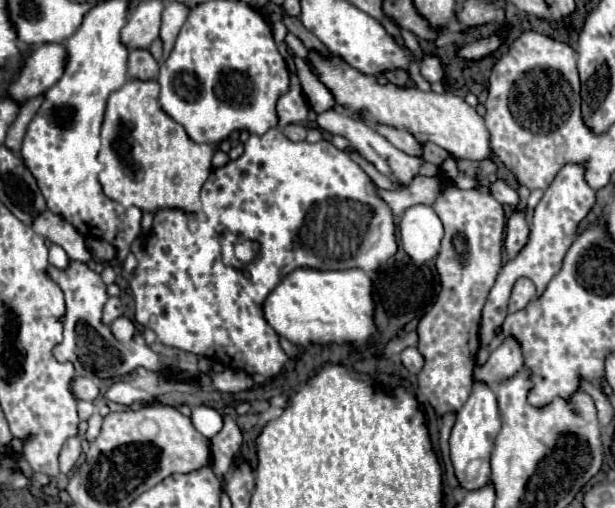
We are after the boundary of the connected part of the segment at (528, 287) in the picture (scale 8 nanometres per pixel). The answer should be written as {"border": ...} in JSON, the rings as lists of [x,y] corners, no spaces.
{"border":[[[527,277],[519,279],[519,281],[515,283],[515,287],[513,287],[513,293],[511,293],[509,311],[511,311],[511,313],[515,313],[515,311],[519,311],[519,309],[525,309],[525,307],[527,307],[527,303],[529,303],[535,295],[537,295],[537,291],[535,291],[533,281],[531,281],[531,279],[527,279]]]}

